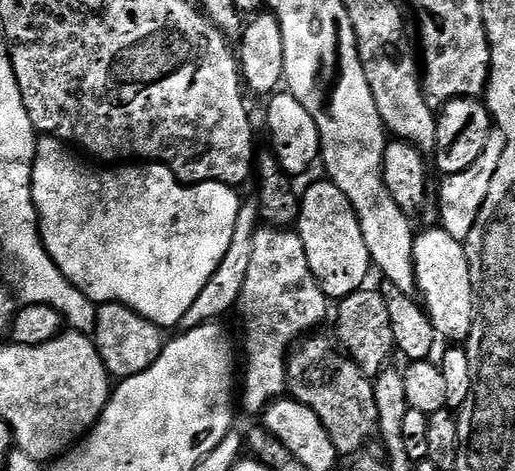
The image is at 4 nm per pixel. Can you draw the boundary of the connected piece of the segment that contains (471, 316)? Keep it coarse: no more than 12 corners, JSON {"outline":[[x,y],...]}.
{"outline":[[440,228],[413,240],[420,301],[449,344],[479,307],[463,243]]}

